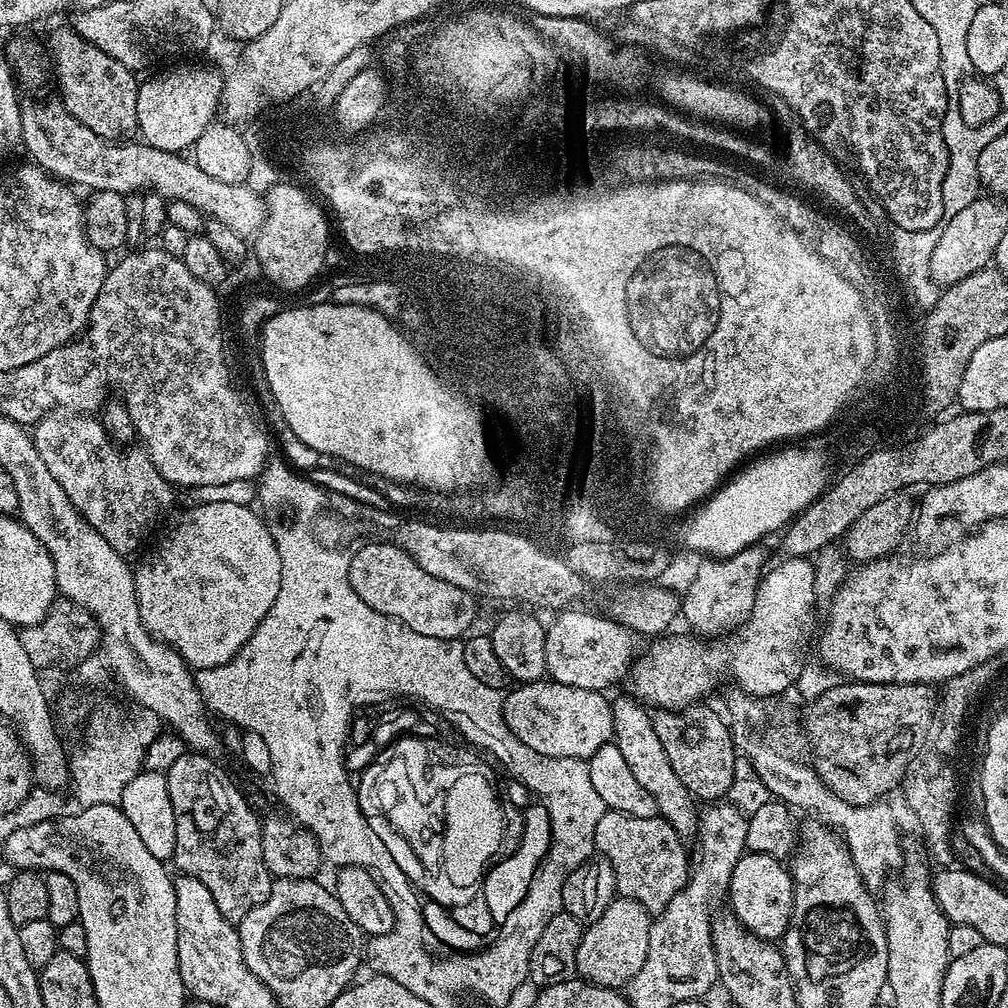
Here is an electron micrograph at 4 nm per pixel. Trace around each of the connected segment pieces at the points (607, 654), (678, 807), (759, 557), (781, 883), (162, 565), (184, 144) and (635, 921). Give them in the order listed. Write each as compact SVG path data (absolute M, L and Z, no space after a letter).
M564 610L559 613L560 616L551 625L547 625L544 633L546 640L546 666L545 673L555 683L574 686L582 690L594 690L595 692L604 692L608 690L611 684L616 684L625 679L632 670L632 662L640 655L642 651L642 636L639 632L634 632L624 625L620 625L608 614L599 616L596 612L572 612L576 610Z
M624 694L612 700L612 717L612 740L618 746L618 750L622 750L622 758L626 758L630 774L634 774L634 778L638 778L638 783L646 786L646 790L650 790L658 815L666 822L670 822L670 826L674 826L674 830L681 838L695 837L698 832L697 801L670 766L666 749L652 725L652 712L631 694Z
M753 546L732 556L705 559L705 564L693 574L688 584L688 593L682 596L682 616L684 620L688 619L689 626L693 628L689 629L697 637L719 637L725 630L735 629L751 613L756 587L766 568L761 548Z
M745 851L732 871L726 900L732 903L731 915L737 916L745 928L757 934L780 932L794 917L792 873L781 861L770 858L770 854Z
M212 500L209 504L200 504L192 508L148 553L140 565L135 565L134 579L136 581L136 597L138 598L138 610L146 630L157 640L168 644L188 664L189 669L199 670L213 668L230 662L236 651L243 646L254 634L254 630L260 625L260 620L274 606L274 598L278 596L280 583L282 582L282 558L278 558L278 546L273 529L264 525L264 520L252 508L244 504L235 504L232 500Z
M188 62L172 64L137 85L137 133L150 147L167 152L184 152L187 147L195 145L206 126L213 121L213 114L219 107L223 77L204 67L208 66Z
M623 898L612 900L602 918L583 929L576 959L577 973L587 981L607 988L619 989L627 985L634 974L642 970L642 962L646 962L652 922L653 917L638 902Z

